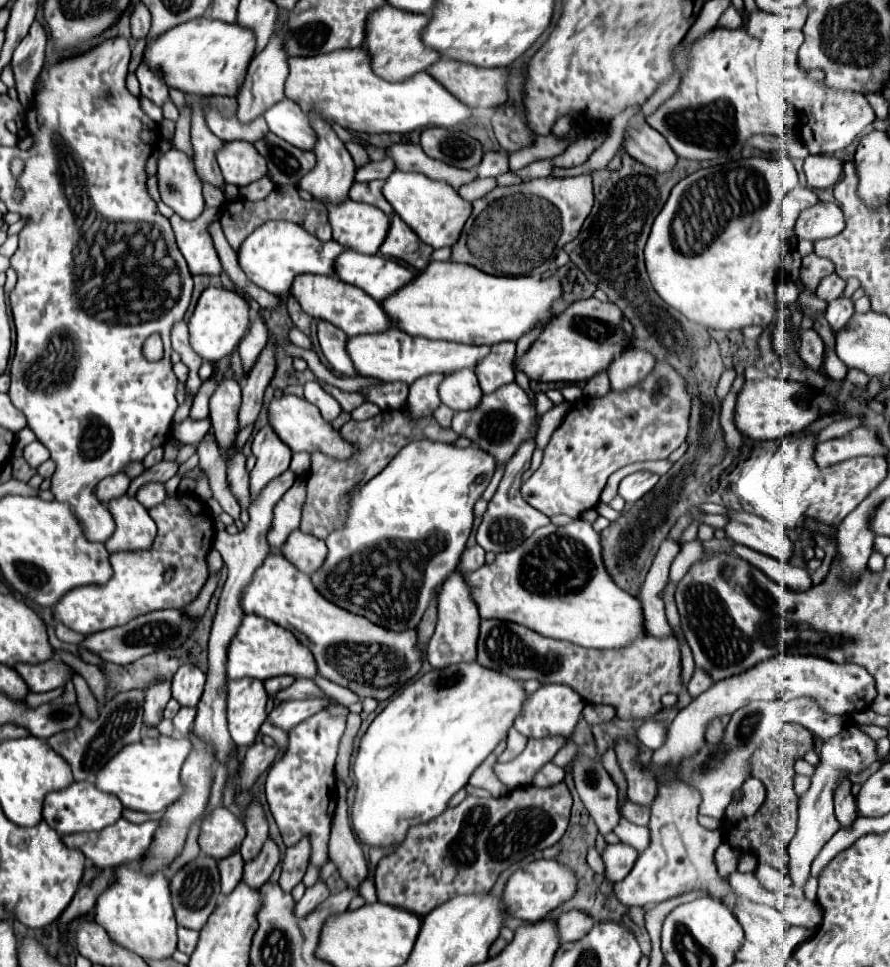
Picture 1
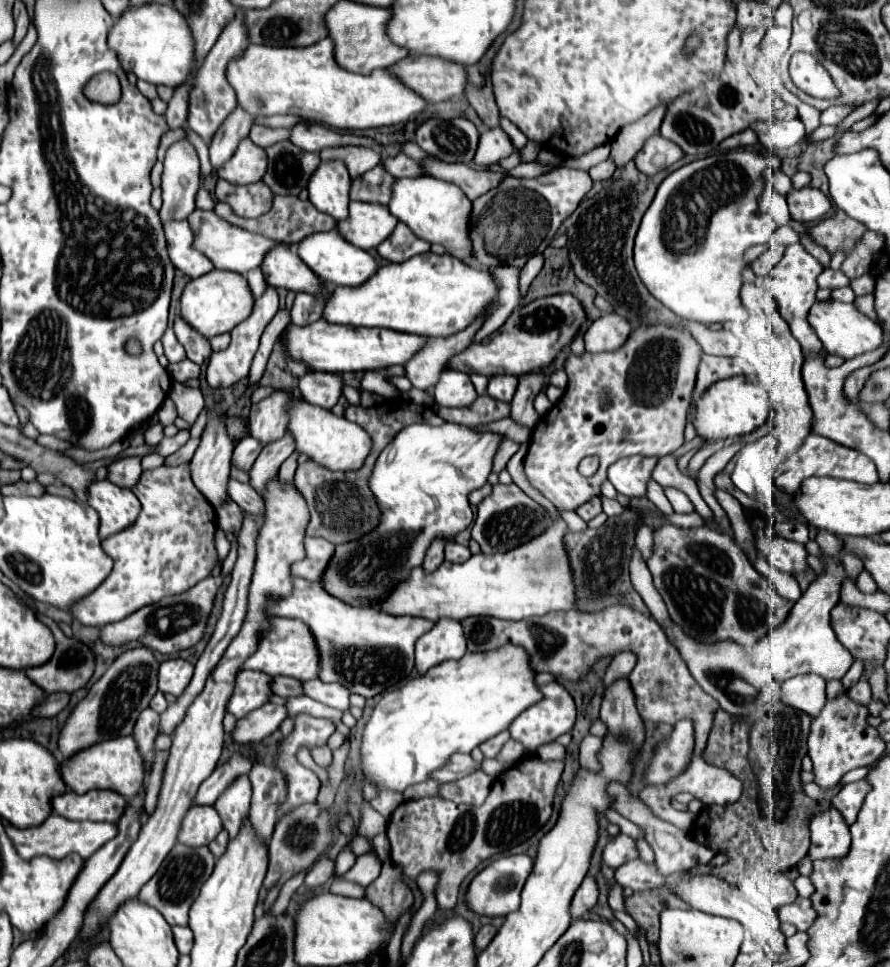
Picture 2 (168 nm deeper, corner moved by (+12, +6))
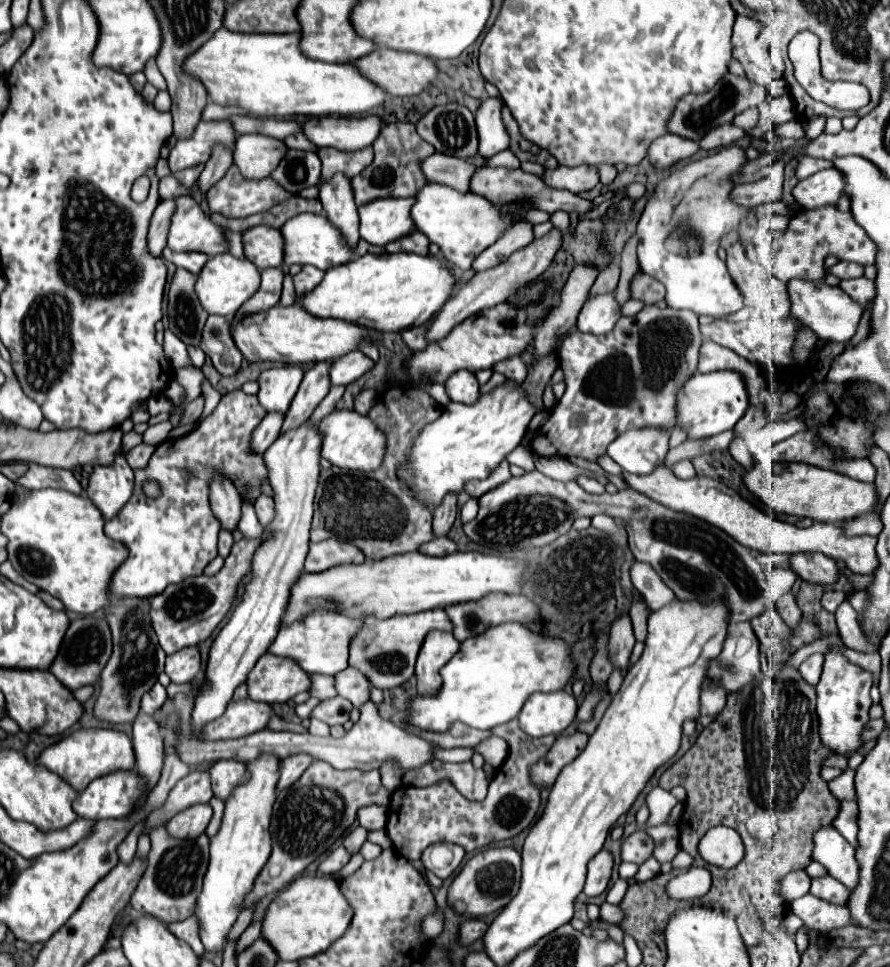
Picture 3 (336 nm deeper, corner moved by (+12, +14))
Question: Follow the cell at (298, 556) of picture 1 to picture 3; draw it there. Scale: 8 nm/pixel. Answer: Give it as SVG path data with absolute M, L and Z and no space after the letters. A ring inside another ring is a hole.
M325 539L319 543L309 543L309 555L305 559L305 573L323 573L335 565L363 563L365 557L355 545Z

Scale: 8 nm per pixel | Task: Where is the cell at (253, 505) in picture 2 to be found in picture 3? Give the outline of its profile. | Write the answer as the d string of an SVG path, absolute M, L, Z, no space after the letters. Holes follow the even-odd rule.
M259 495L255 499L255 513L259 517L259 521L265 525L267 521L271 521L271 517L275 515L275 509L273 509L273 499L269 495Z

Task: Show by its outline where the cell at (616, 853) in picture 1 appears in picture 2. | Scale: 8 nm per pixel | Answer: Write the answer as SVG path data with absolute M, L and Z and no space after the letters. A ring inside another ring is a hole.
M617 835L603 851L603 863L611 869L617 869L619 865L627 863L627 861L633 861L635 857L639 857L639 851L637 851L637 845L631 837L627 835Z

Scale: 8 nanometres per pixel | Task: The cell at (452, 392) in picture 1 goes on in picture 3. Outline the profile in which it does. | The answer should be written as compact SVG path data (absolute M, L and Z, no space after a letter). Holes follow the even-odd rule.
M457 371L445 381L445 389L451 401L457 403L475 403L479 399L479 383L473 373L469 371Z

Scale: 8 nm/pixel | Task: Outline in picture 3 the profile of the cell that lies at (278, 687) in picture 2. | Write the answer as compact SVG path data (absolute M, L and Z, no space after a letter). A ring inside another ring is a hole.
M313 673L309 679L311 679L309 695L317 697L317 699L331 699L331 697L337 695L331 677L327 677L327 675L315 675L315 673Z

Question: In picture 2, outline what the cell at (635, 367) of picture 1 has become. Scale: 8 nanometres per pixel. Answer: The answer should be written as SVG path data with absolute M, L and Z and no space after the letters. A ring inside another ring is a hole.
M607 313L595 321L585 331L585 349L589 353L613 351L621 347L631 333L631 325L627 319L617 317L617 313Z

